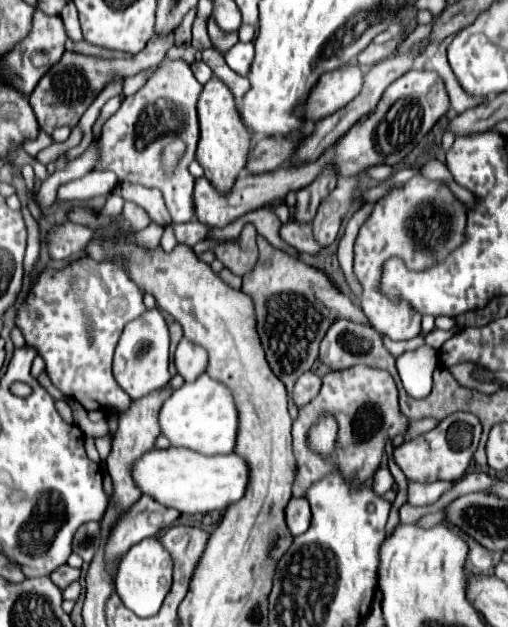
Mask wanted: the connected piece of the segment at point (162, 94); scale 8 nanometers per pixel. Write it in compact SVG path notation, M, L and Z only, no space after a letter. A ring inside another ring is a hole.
M166 61L138 93L124 99L122 107L104 123L102 135L96 141L100 157L94 165L94 171L112 171L116 173L118 183L160 189L164 193L164 201L174 223L194 221L196 215L192 205L194 177L190 175L188 165L196 159L196 145L200 137L196 117L196 99L200 91L202 85L194 79L188 63ZM172 139L182 139L188 145L188 149L180 159L180 165L174 171L174 175L166 177L160 169L160 153L164 145Z

